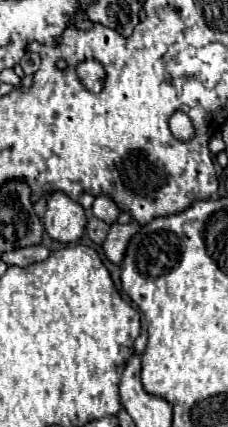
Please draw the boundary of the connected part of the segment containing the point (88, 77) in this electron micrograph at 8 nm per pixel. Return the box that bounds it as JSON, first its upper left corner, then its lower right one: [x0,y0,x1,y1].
[78,61,104,93]

